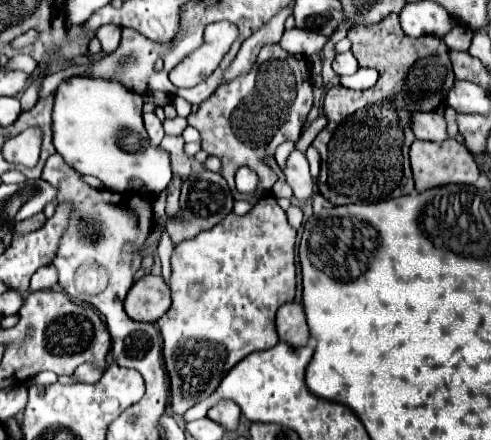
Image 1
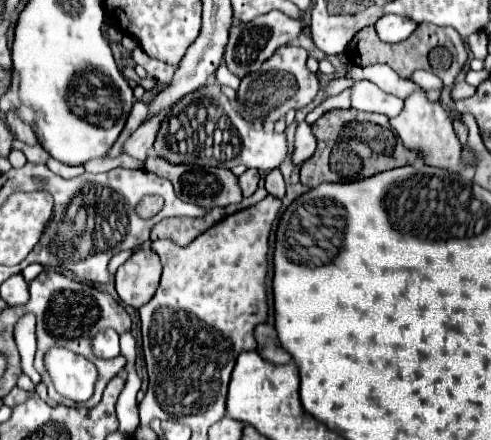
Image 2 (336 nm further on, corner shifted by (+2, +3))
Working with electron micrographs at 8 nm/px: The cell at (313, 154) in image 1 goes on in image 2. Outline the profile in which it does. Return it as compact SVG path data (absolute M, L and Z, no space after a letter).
M300 121L296 125L294 133L294 151L292 151L292 163L302 165L306 159L310 159L316 151L316 137L312 135L312 129L306 121Z

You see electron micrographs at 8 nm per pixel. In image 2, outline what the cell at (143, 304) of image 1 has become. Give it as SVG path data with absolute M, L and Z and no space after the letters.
M136 249L116 271L116 291L120 299L138 309L148 303L160 283L160 257L152 249Z

